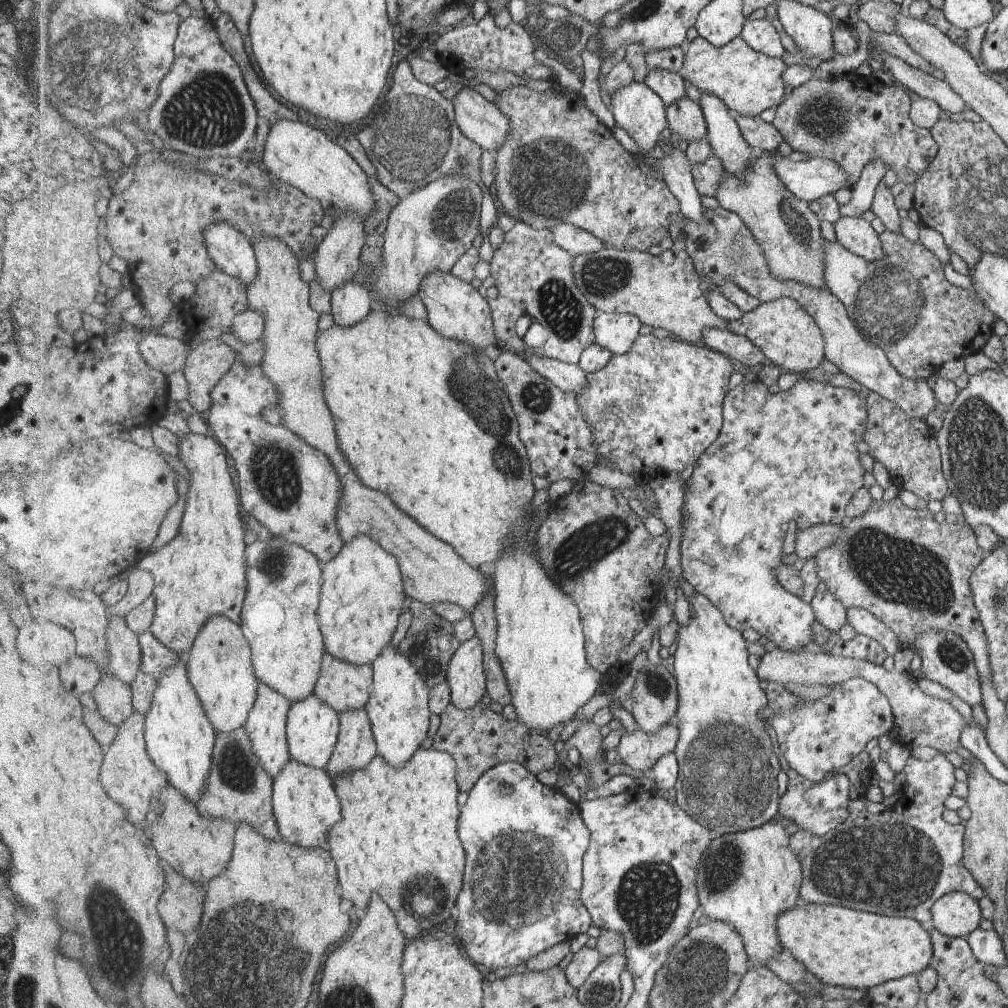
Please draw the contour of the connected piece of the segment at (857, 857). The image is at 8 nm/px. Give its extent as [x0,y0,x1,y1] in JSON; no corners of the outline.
[792,752,985,930]

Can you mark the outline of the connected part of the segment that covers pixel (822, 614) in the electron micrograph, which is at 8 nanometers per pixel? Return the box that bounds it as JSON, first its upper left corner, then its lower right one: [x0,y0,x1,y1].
[811,589,848,631]

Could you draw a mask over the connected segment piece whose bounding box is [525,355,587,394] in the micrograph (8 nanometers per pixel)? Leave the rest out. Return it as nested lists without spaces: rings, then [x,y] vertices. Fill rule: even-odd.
[[[529,355],[525,360],[528,360],[545,379],[554,382],[564,391],[579,394],[580,390],[584,389],[587,373],[580,365],[571,365],[545,355]]]

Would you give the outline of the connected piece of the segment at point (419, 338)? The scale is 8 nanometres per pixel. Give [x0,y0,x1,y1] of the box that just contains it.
[316,305,537,569]

